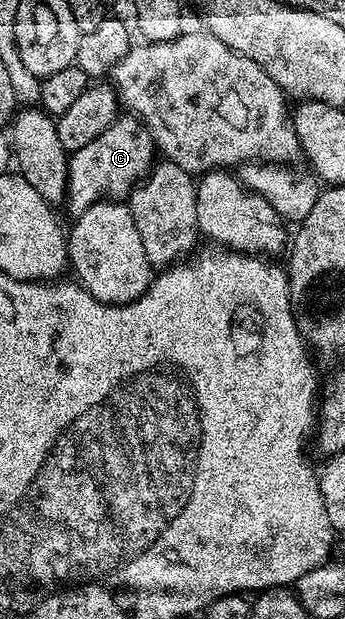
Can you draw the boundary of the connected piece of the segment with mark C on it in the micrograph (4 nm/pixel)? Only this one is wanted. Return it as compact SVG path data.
M122 114L112 122L112 126L108 126L108 130L104 130L104 134L92 138L92 142L88 142L88 146L80 146L80 150L69 153L68 159L70 165L68 166L64 208L71 212L71 217L77 218L80 214L84 214L84 210L88 210L88 206L92 206L100 200L129 197L135 184L150 171L155 163L156 149L152 134L146 129L146 125L133 114Z

